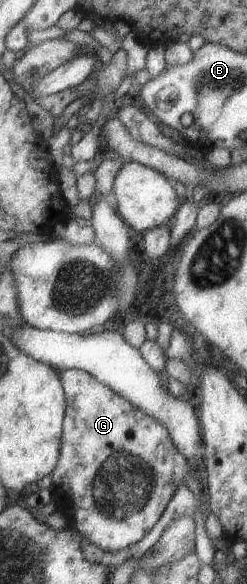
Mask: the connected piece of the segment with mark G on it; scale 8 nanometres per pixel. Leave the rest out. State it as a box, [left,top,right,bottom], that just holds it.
[50,369,195,552]

